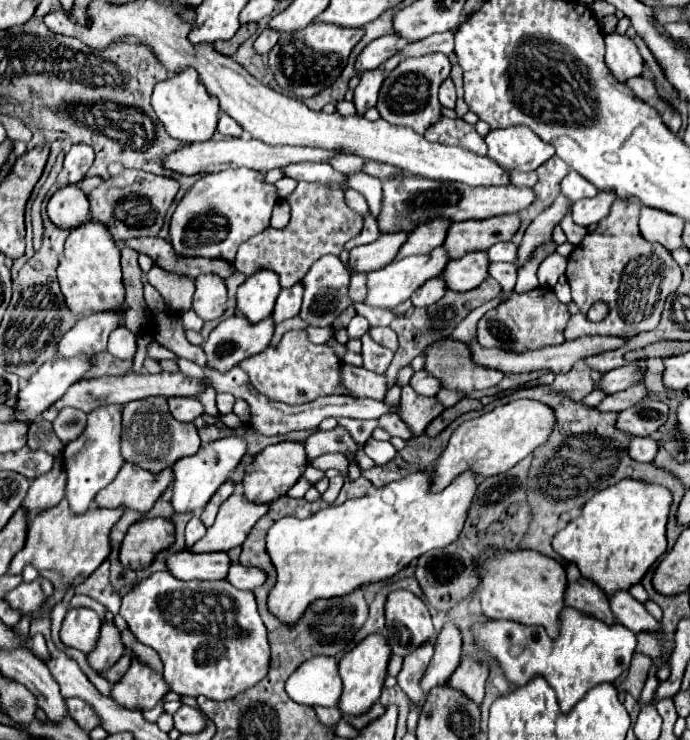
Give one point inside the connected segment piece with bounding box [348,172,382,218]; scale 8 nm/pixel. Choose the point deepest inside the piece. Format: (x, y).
(370, 188)

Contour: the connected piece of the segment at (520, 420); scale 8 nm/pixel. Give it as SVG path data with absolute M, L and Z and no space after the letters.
M522 398L498 406L488 414L482 414L478 418L460 424L454 430L446 450L442 452L442 456L434 466L432 490L438 492L446 488L458 474L466 470L474 470L476 474L482 476L494 476L510 470L516 462L524 460L540 444L544 444L544 440L548 440L554 426L556 426L556 416L552 414L552 408L546 408L544 402L530 400L530 398Z

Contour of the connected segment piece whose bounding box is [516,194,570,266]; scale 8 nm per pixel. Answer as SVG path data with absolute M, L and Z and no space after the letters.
M560 194L554 204L550 208L546 208L530 226L528 230L524 232L524 238L522 238L522 244L520 244L520 252L518 252L518 266L524 264L536 246L540 246L542 242L550 240L552 238L552 228L564 218L564 214L568 212L568 200Z

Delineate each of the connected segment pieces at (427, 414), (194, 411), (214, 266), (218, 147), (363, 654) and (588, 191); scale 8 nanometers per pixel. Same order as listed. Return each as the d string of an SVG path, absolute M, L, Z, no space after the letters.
M410 386L402 388L400 398L400 418L412 430L414 436L424 434L426 426L444 410L436 398L418 396Z
M174 396L172 400L168 400L168 406L170 406L170 414L180 422L192 422L196 416L200 416L204 412L202 404L190 396L186 396L186 398Z
M134 238L134 240L126 240L124 246L130 246L136 252L148 254L154 260L154 264L162 266L164 270L182 274L188 278L198 278L200 274L218 274L222 278L228 278L234 272L234 266L226 260L180 256L174 252L172 244L162 238Z
M232 138L232 140L220 140L220 142L208 140L208 142L198 142L198 144L180 148L164 160L164 168L174 170L178 174L208 174L208 172L220 172L226 168L240 168L240 166L268 172L272 168L282 168L296 162L328 162L340 154L342 152L328 152L322 148L308 148L308 146L272 146L256 138L250 138L250 140Z
M370 634L352 652L348 652L340 660L338 668L340 668L340 678L344 684L344 690L338 700L338 710L342 716L346 716L346 718L360 716L360 714L368 712L370 706L380 698L380 690L382 690L384 678L386 678L388 658L390 658L390 648L388 648L386 638L380 634Z
M570 172L562 184L560 184L560 190L564 196L568 196L568 200L580 200L580 198L586 198L586 196L596 196L596 186L590 184L588 180L584 180L578 172Z

